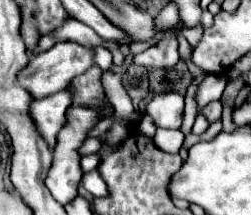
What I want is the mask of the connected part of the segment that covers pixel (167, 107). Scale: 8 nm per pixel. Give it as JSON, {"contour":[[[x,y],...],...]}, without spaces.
{"contour":[[[171,91],[171,95],[155,95],[151,99],[151,103],[147,105],[147,113],[153,117],[157,127],[179,129],[184,107],[184,96],[176,91]]]}

